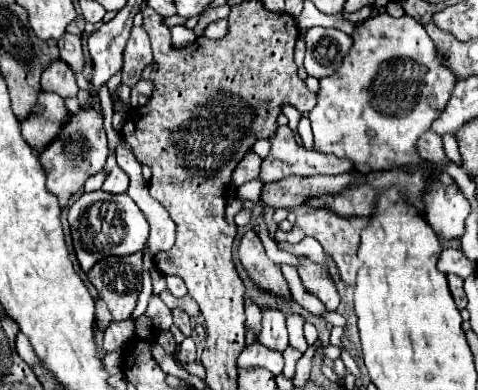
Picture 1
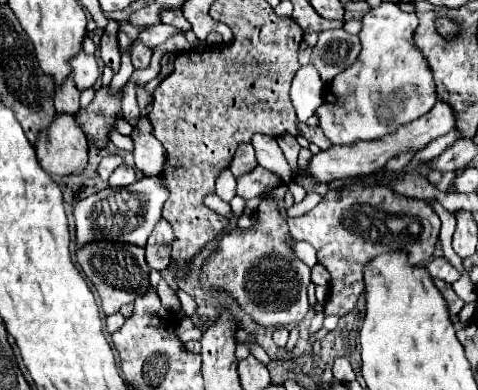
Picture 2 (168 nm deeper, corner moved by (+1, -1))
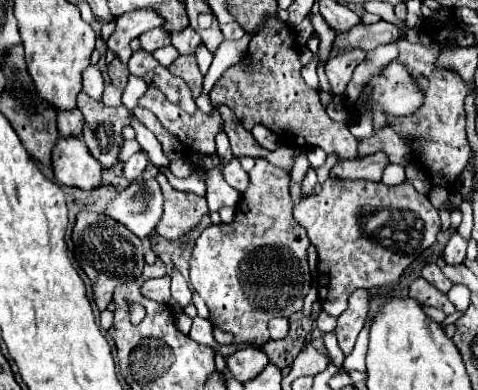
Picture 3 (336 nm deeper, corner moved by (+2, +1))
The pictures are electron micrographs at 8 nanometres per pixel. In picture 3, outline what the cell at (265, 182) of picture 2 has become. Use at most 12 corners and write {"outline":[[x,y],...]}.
{"outline":[[236,157],[222,167],[222,177],[240,193],[248,187],[248,173]]}

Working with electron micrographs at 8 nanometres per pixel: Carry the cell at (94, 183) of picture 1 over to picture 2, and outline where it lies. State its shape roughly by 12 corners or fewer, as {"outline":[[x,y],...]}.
{"outline":[[119,155],[103,157],[97,167],[99,177],[107,181],[123,159]]}

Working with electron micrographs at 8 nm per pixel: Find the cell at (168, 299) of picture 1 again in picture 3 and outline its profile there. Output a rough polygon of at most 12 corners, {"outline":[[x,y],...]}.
{"outline":[[170,275],[146,279],[140,293],[148,299],[168,303]]}

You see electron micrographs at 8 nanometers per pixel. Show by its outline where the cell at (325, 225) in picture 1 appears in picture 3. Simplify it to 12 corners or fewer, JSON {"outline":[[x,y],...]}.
{"outline":[[328,179],[294,217],[318,301],[394,285],[440,231],[408,181]]}

